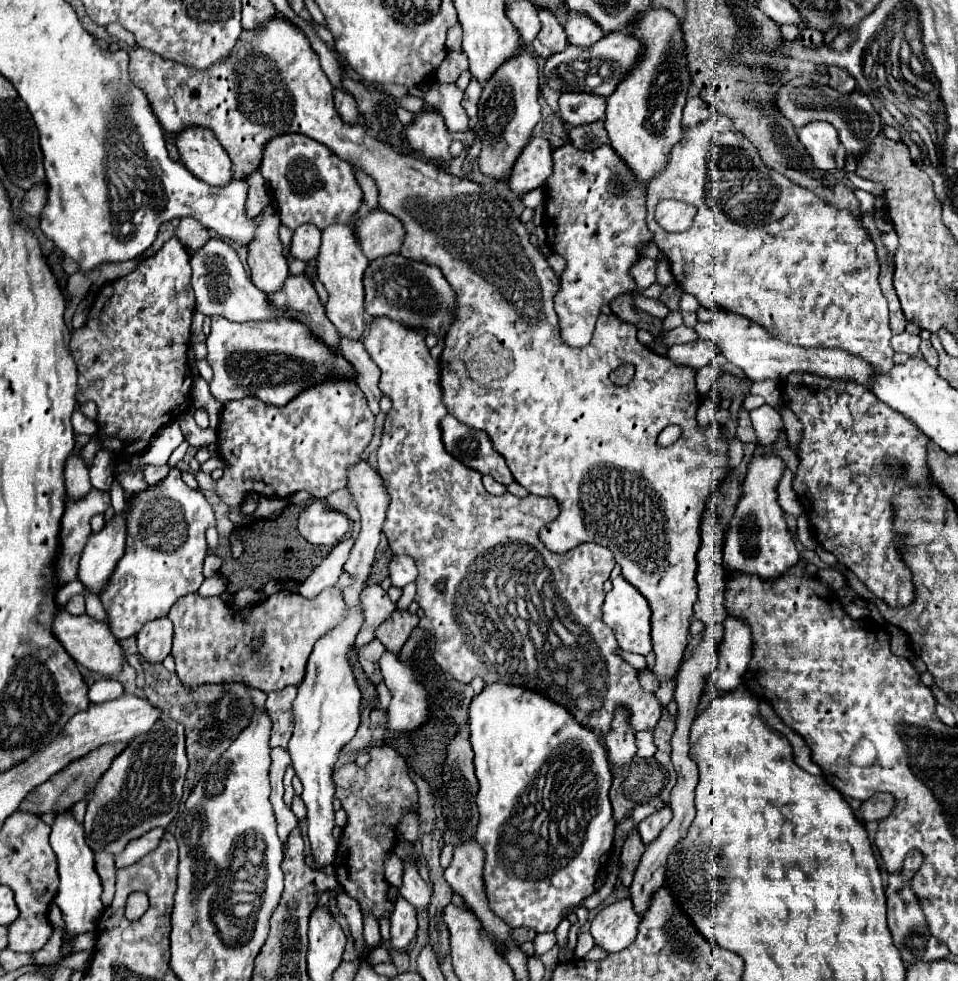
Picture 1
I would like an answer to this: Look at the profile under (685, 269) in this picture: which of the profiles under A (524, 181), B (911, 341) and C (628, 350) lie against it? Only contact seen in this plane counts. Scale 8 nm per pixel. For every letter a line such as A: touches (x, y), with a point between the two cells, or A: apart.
A: apart
B: touches (891, 345)
C: apart

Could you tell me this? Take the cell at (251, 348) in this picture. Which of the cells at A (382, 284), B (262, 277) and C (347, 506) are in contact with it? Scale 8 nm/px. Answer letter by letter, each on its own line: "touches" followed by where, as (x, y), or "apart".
A: apart
B: apart
C: apart

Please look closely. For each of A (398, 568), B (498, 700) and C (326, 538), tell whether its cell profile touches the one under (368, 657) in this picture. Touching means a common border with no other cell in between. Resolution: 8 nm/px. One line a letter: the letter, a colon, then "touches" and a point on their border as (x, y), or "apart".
A: apart
B: apart
C: apart

